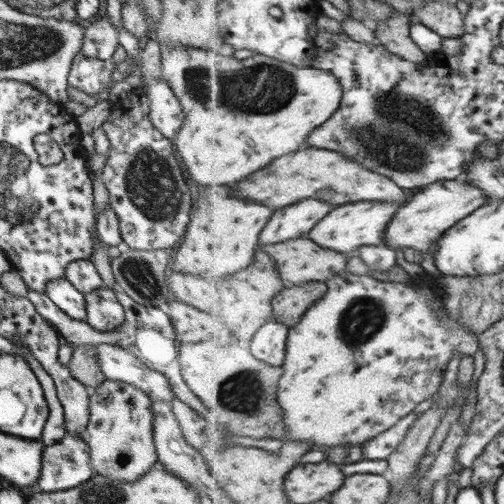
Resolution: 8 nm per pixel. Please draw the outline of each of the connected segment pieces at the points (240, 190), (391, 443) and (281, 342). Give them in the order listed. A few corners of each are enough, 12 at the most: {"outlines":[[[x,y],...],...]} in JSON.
{"outlines":[[[305,146],[234,188],[277,209],[407,200],[396,181]],[[409,413],[390,431],[361,445],[363,458],[389,460],[419,415]],[[264,324],[252,353],[270,366],[283,366],[291,328]]]}

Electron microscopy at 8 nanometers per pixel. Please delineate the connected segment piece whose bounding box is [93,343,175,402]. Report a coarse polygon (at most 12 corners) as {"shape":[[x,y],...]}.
{"shape":[[93,346],[104,379],[131,384],[151,401],[175,397],[166,378],[133,353]]}

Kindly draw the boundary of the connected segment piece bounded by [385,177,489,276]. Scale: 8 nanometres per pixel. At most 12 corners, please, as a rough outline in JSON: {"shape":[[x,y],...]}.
{"shape":[[460,177],[430,184],[397,211],[386,244],[423,253],[487,202]]}

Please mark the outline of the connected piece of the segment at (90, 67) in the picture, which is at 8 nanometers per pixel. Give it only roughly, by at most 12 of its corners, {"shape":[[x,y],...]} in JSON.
{"shape":[[79,51],[66,83],[97,97],[111,78],[110,59],[87,58]]}

